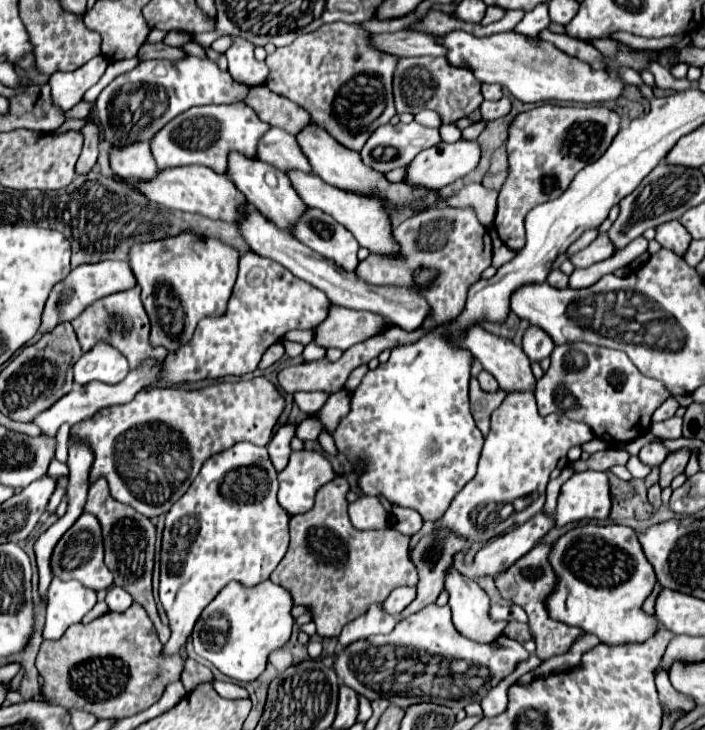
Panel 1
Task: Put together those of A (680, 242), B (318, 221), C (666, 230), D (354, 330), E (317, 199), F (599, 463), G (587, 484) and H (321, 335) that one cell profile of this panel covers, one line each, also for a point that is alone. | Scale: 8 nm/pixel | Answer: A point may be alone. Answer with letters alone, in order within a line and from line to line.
A C
B
D H
E
F
G

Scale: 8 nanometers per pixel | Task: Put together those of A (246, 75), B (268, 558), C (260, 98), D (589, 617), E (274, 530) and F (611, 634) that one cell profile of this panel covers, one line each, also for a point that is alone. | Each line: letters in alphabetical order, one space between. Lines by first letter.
A
B E
C
D F

